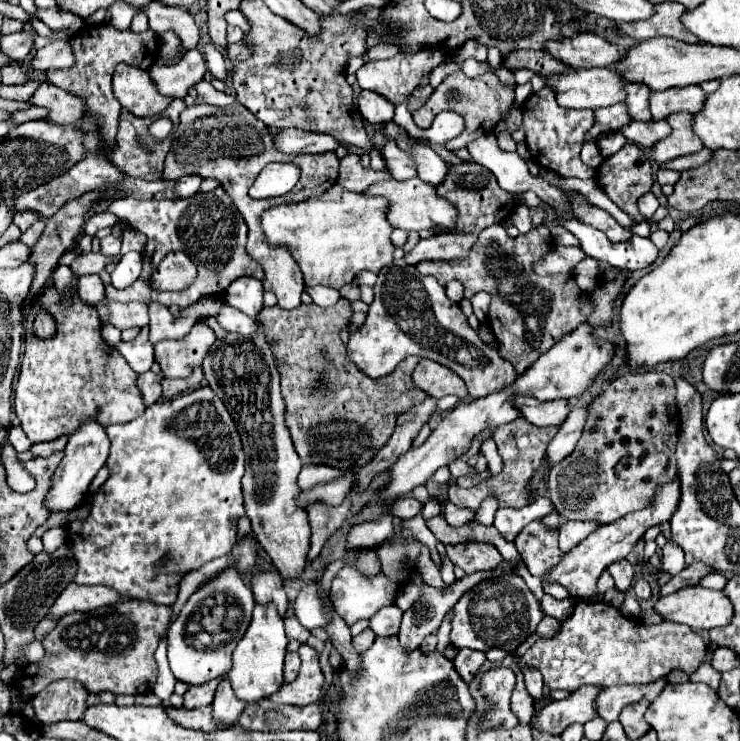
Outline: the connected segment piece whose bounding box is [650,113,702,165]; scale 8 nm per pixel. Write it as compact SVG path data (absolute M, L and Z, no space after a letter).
M672 113L670 117L666 117L666 121L672 127L672 133L666 139L660 139L652 145L650 155L656 163L666 163L670 159L676 159L678 155L688 155L688 153L696 153L702 149L700 137L696 137L690 129L690 113Z

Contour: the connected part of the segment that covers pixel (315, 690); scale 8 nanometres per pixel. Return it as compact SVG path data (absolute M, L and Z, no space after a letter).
M300 645L298 649L302 667L298 671L296 681L284 683L280 691L276 691L270 699L276 703L288 703L288 705L310 705L318 703L324 693L324 675L318 665L318 651L310 645Z

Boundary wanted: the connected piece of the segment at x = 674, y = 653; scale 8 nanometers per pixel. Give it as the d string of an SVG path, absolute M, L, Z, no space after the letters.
M578 601L574 605L574 611L570 617L566 617L560 623L560 629L554 637L538 637L536 643L522 655L524 665L534 667L542 673L544 685L550 691L566 689L566 691L576 691L584 685L594 685L594 687L614 687L614 685L648 685L664 675L668 675L672 669L682 669L688 675L692 675L698 665L702 663L706 653L706 645L700 635L696 635L690 627L672 623L672 621L662 621L660 625L646 625L638 619L626 619L618 609L604 601Z

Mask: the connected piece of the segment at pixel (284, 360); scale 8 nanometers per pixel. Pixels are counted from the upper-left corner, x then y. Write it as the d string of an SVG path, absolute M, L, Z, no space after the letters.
M340 301L332 307L318 307L316 303L300 305L292 311L284 311L278 305L274 307L262 307L258 321L266 327L268 341L272 349L276 351L276 357L280 361L280 373L282 373L282 389L286 399L286 423L290 427L290 435L296 447L296 453L304 463L324 463L332 467L352 467L352 465L364 465L376 455L380 447L392 437L392 431L396 427L396 421L402 413L410 411L412 407L420 405L428 395L420 391L412 379L410 373L414 371L418 357L408 357L404 363L392 371L392 375L386 375L384 379L368 379L366 375L360 375L352 363L348 363L346 347L340 341L340 329L350 323L352 309L350 301Z

